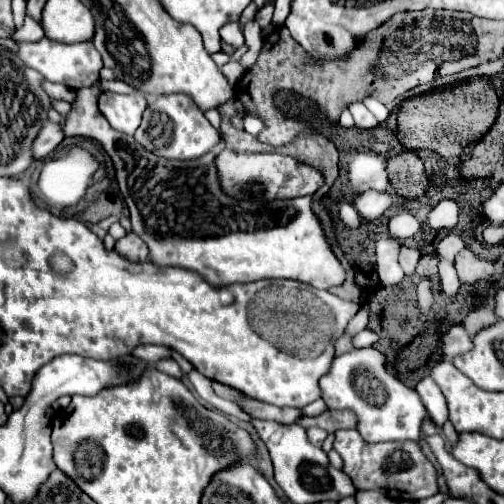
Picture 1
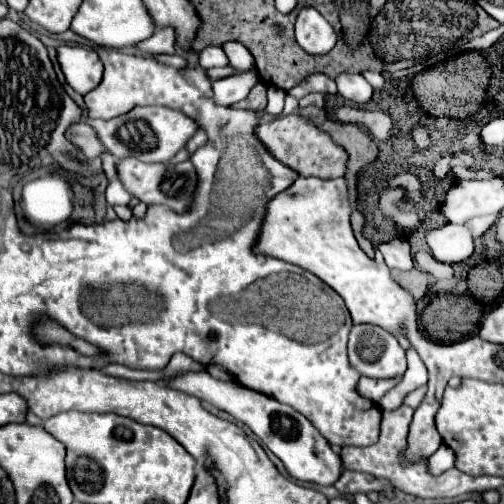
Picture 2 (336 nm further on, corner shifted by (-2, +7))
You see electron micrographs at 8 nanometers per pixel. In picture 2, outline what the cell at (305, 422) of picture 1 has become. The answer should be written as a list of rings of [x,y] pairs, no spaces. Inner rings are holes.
[[[422,386],[422,388],[418,388],[418,390],[414,390],[414,392],[410,392],[410,394],[406,394],[406,398],[404,398],[404,404],[416,410],[416,408],[420,406],[420,402],[422,402],[422,398],[424,398],[424,394],[426,394],[426,386]]]

